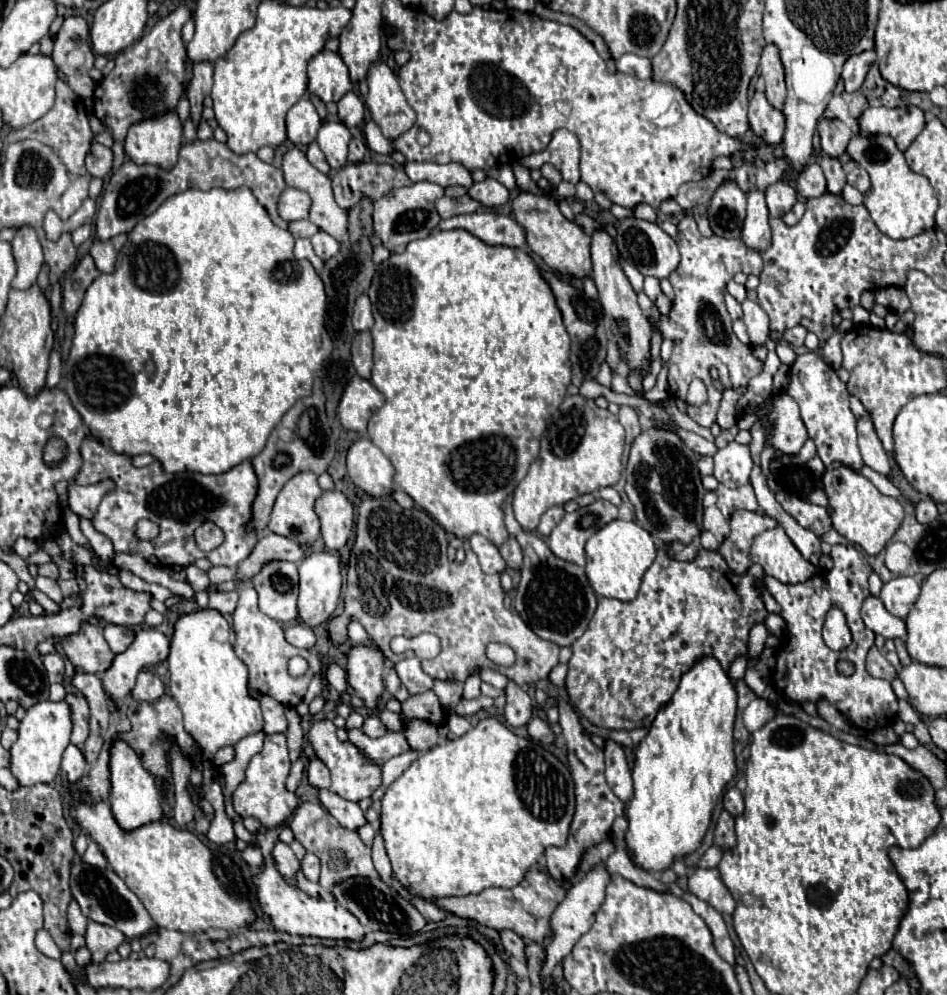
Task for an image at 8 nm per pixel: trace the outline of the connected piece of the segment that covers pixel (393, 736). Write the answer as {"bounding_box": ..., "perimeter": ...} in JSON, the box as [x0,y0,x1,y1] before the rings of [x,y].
{"bounding_box":[349,728,409,766],"perimeter":[[[357,728],[349,730],[349,740],[361,750],[361,754],[375,766],[383,766],[389,758],[409,750],[403,732],[387,732],[383,738],[369,738]]]}

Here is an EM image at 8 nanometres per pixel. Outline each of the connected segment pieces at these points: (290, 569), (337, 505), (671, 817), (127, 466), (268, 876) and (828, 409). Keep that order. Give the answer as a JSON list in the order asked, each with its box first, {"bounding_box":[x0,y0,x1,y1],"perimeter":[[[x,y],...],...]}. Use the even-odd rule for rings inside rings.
[{"bounding_box":[251,562,297,622],"perimeter":[[[269,562],[251,578],[259,594],[259,610],[277,622],[297,618],[297,564]]]},{"bounding_box":[315,490,353,552],"perimeter":[[[329,490],[315,502],[315,512],[321,520],[321,536],[325,546],[339,552],[353,532],[353,504],[343,492]]]},{"bounding_box":[625,656,737,872],"perimeter":[[[713,656],[699,658],[679,682],[673,698],[661,706],[647,736],[639,742],[633,766],[635,794],[627,802],[625,816],[629,830],[625,834],[627,846],[633,850],[633,862],[649,872],[667,870],[673,860],[695,852],[709,828],[717,798],[733,780],[735,752],[733,752],[733,722],[737,712],[737,692],[727,670]]]},{"bounding_box":[75,438,257,568],"perimeter":[[[85,438],[83,448],[83,468],[75,476],[75,480],[89,480],[85,484],[101,482],[103,478],[109,478],[115,482],[115,488],[107,492],[99,504],[97,514],[93,516],[93,526],[107,538],[111,538],[115,552],[131,552],[143,556],[151,564],[163,562],[163,566],[189,566],[197,558],[203,558],[205,552],[199,552],[193,532],[197,526],[201,526],[205,520],[215,522],[223,534],[225,540],[219,546],[219,566],[235,568],[241,560],[245,560],[253,546],[257,544],[257,536],[253,530],[245,530],[245,526],[251,520],[251,504],[257,496],[257,476],[251,468],[251,462],[245,460],[233,470],[219,474],[219,476],[205,476],[195,472],[185,474],[167,474],[161,466],[161,462],[153,462],[153,478],[151,478],[151,466],[135,468],[131,464],[131,458],[125,454],[115,454],[107,450],[103,444]],[[141,518],[149,518],[161,526],[157,540],[137,540],[135,538],[135,524]]]},{"bounding_box":[252,822,367,942],"perimeter":[[[285,822],[279,824],[273,830],[263,830],[253,834],[252,839],[257,840],[260,850],[265,857],[265,868],[261,874],[257,874],[253,878],[255,886],[259,886],[257,896],[259,896],[259,906],[261,910],[271,918],[273,926],[277,930],[283,930],[287,934],[297,934],[297,936],[317,936],[317,938],[329,938],[329,940],[353,940],[353,942],[361,942],[367,934],[367,928],[361,926],[361,922],[343,906],[339,906],[335,900],[315,900],[311,896],[307,896],[305,892],[301,892],[295,886],[289,886],[283,876],[275,870],[273,858],[271,858],[271,850],[277,842],[279,832],[283,830]]]},{"bounding_box":[787,352,863,470],"perimeter":[[[805,352],[797,356],[791,366],[791,382],[787,386],[787,394],[797,400],[809,438],[815,440],[817,456],[825,462],[825,466],[831,462],[843,462],[855,470],[863,466],[857,446],[855,416],[849,408],[849,392],[845,382],[839,380],[837,372],[817,352]]]}]

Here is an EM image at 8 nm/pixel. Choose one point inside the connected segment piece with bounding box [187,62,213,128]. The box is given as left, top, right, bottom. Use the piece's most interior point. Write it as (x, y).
(200, 86)

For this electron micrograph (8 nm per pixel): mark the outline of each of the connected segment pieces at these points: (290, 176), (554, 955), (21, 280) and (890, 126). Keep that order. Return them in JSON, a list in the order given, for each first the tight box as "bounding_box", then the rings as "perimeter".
[{"bounding_box":[283,148,347,240],"perimeter":[[[291,148],[285,156],[283,156],[283,172],[285,172],[285,182],[287,186],[291,188],[297,188],[297,190],[305,190],[311,200],[313,200],[313,206],[311,206],[311,212],[309,212],[309,220],[319,226],[321,230],[325,230],[327,234],[331,234],[335,240],[343,240],[343,236],[347,234],[347,212],[343,212],[335,198],[333,198],[333,190],[331,190],[331,180],[329,176],[321,174],[317,168],[313,168],[305,154],[299,150],[299,148]]]},{"bounding_box":[541,866,609,978],"perimeter":[[[595,866],[591,872],[587,872],[587,876],[575,884],[565,900],[555,908],[553,916],[551,916],[551,938],[545,942],[545,962],[543,962],[543,968],[541,968],[541,978],[549,978],[555,964],[561,962],[569,952],[571,948],[575,946],[575,942],[591,928],[591,924],[595,922],[595,912],[599,910],[599,906],[603,904],[603,898],[605,898],[605,886],[609,884],[609,872],[605,870],[605,866]]]},{"bounding_box":[11,228,43,290],"perimeter":[[[21,228],[17,230],[13,242],[13,256],[17,262],[17,276],[11,282],[11,288],[15,290],[27,290],[35,284],[37,274],[43,266],[43,248],[37,240],[37,234],[33,228]]]},{"bounding_box":[859,106,925,150],"perimeter":[[[917,106],[903,108],[867,108],[859,118],[859,128],[865,134],[889,134],[899,150],[907,150],[925,126],[925,114]]]}]

